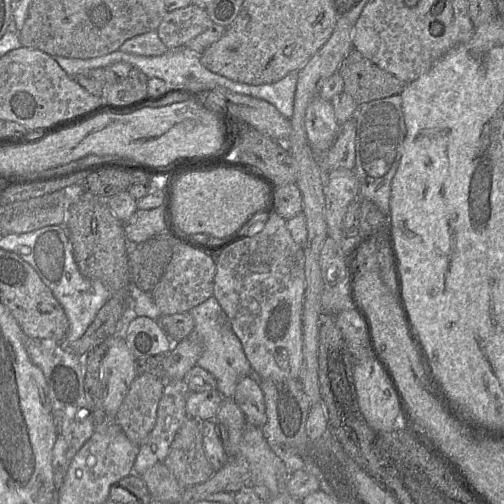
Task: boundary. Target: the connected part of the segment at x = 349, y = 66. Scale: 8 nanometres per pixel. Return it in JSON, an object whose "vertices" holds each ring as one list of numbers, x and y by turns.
{"vertices":[[352,49,343,60,338,72,344,82,344,92,349,94,357,105,400,95,406,85,356,49]]}

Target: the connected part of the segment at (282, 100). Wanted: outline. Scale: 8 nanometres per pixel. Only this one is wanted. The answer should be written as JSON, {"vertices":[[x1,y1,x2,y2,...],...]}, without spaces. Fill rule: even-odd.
{"vertices":[[291,72,271,84,250,85,236,82,223,76,217,83,208,83,215,88,226,88,230,91,262,99,272,104,284,117,291,119,294,111,294,98,297,86,297,72]]}

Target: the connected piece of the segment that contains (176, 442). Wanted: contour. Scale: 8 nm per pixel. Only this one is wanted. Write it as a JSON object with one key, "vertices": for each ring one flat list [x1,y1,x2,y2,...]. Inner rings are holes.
{"vertices":[[188,416,177,431,164,461,184,488,202,484,214,474,203,447,203,421]]}

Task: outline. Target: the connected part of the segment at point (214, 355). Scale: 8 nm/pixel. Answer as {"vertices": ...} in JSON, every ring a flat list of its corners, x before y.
{"vertices":[[214,295,188,312,194,319,193,331,201,337,204,344,204,350,196,365,213,375,217,382,217,390,223,398,233,398,239,380,251,376,254,372,239,338,232,331,230,322]]}

